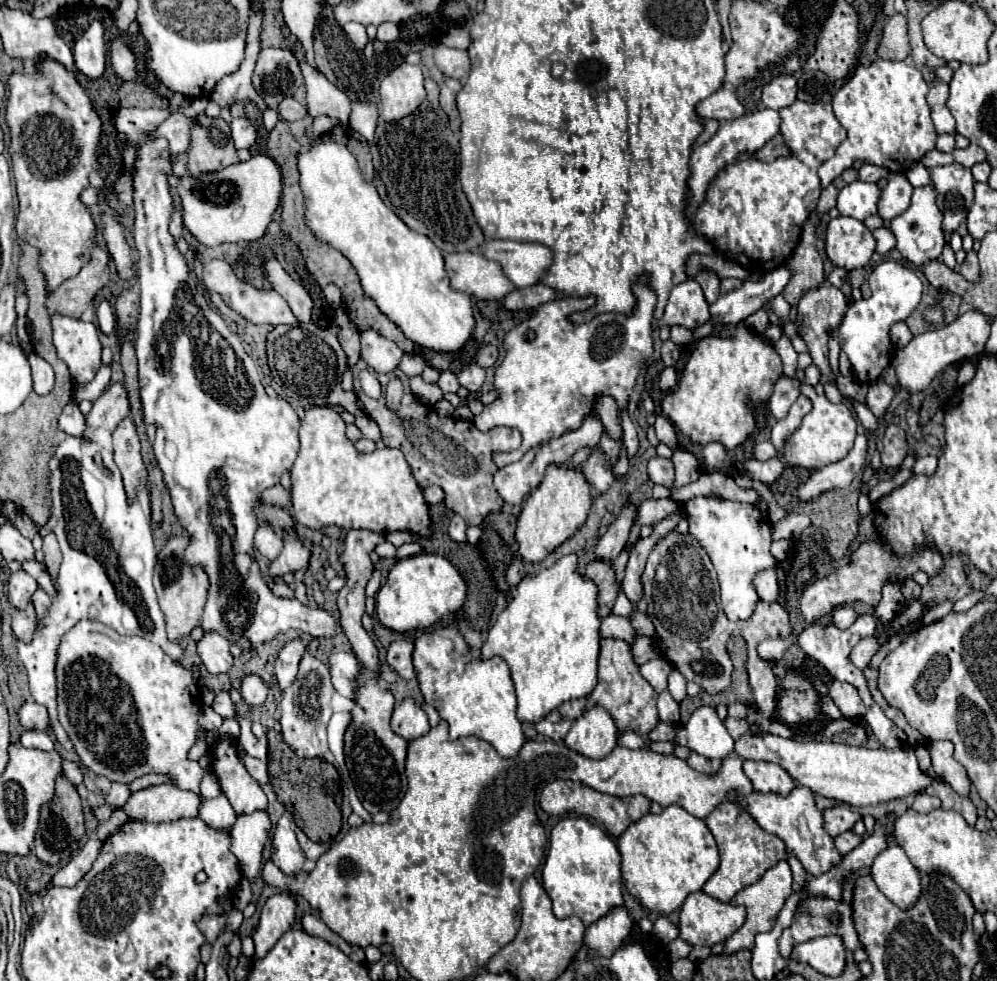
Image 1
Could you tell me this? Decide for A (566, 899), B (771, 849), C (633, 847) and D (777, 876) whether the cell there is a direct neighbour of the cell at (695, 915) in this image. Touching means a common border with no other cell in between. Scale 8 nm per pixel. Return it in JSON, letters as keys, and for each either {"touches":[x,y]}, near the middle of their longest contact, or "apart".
{"A":"apart","B":{"touches":[713,897]},"C":{"touches":[687,896]},"D":{"touches":[745,918]}}

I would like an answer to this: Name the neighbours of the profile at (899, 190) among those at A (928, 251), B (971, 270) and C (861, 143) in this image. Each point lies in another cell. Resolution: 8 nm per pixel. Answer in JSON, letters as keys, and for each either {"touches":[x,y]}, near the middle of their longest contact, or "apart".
{"A":{"touches":[906,208]},"B":"apart","C":{"touches":[897,173]}}

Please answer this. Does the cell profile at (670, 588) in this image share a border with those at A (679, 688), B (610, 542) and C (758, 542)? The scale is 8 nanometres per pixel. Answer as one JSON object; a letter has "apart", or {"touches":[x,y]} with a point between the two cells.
{"A":{"touches":[680,672]},"B":"apart","C":{"touches":[718,582]}}

